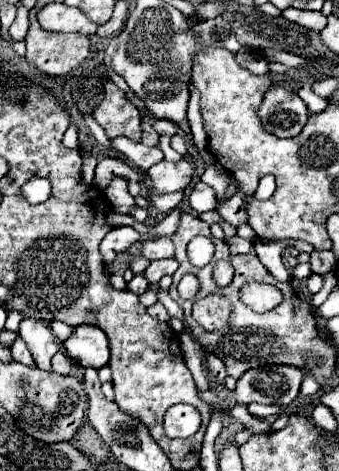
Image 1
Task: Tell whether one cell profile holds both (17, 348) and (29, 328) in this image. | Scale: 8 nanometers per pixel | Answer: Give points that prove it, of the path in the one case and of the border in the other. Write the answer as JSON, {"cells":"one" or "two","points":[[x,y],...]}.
{"cells":"two","points":[[19,336],[26,342],[26,345],[28,346],[28,349],[30,350],[30,353],[32,354],[34,361],[36,362],[36,366]]}

